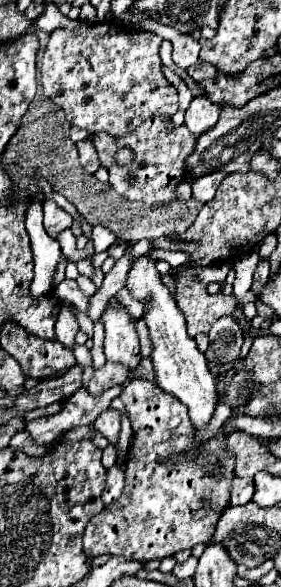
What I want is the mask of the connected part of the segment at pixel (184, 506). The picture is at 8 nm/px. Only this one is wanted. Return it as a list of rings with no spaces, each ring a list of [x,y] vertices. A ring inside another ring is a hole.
[[[133,379],[125,386],[122,402],[134,430],[134,442],[124,468],[126,482],[122,496],[88,522],[84,530],[84,552],[90,556],[110,552],[126,560],[148,562],[172,556],[194,544],[206,544],[230,502],[234,458],[226,454],[226,442],[222,446],[214,446],[214,442],[210,446],[192,442],[194,428],[190,426],[186,406],[154,382]],[[208,462],[216,462],[212,473],[205,467]]]

